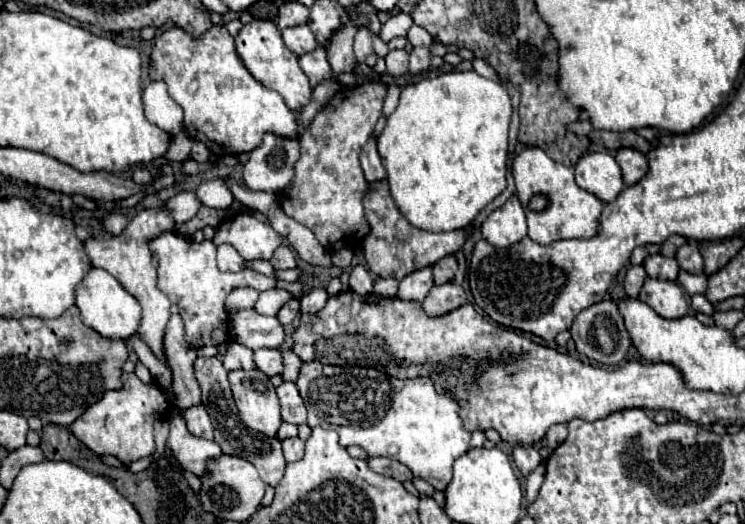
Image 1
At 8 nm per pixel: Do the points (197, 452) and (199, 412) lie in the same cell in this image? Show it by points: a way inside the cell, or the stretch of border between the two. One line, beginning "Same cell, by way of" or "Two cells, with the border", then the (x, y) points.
Two cells, with the border (181, 413), (191, 435), (201, 439), (214, 440)

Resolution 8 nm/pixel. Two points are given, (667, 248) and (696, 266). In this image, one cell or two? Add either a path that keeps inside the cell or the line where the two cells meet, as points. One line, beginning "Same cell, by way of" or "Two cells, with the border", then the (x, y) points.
Two cells, with the border (676, 258), (677, 249), (679, 249), (681, 245), (684, 245), (686, 242), (689, 241)

